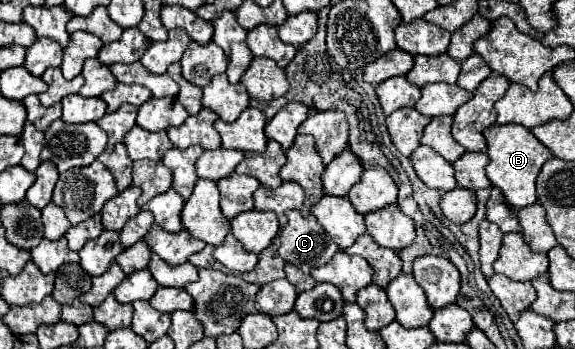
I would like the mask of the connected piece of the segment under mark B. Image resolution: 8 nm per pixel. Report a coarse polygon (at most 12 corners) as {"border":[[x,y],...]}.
{"border":[[530,129],[484,131],[486,175],[514,209],[536,203],[536,175],[552,159]]}

